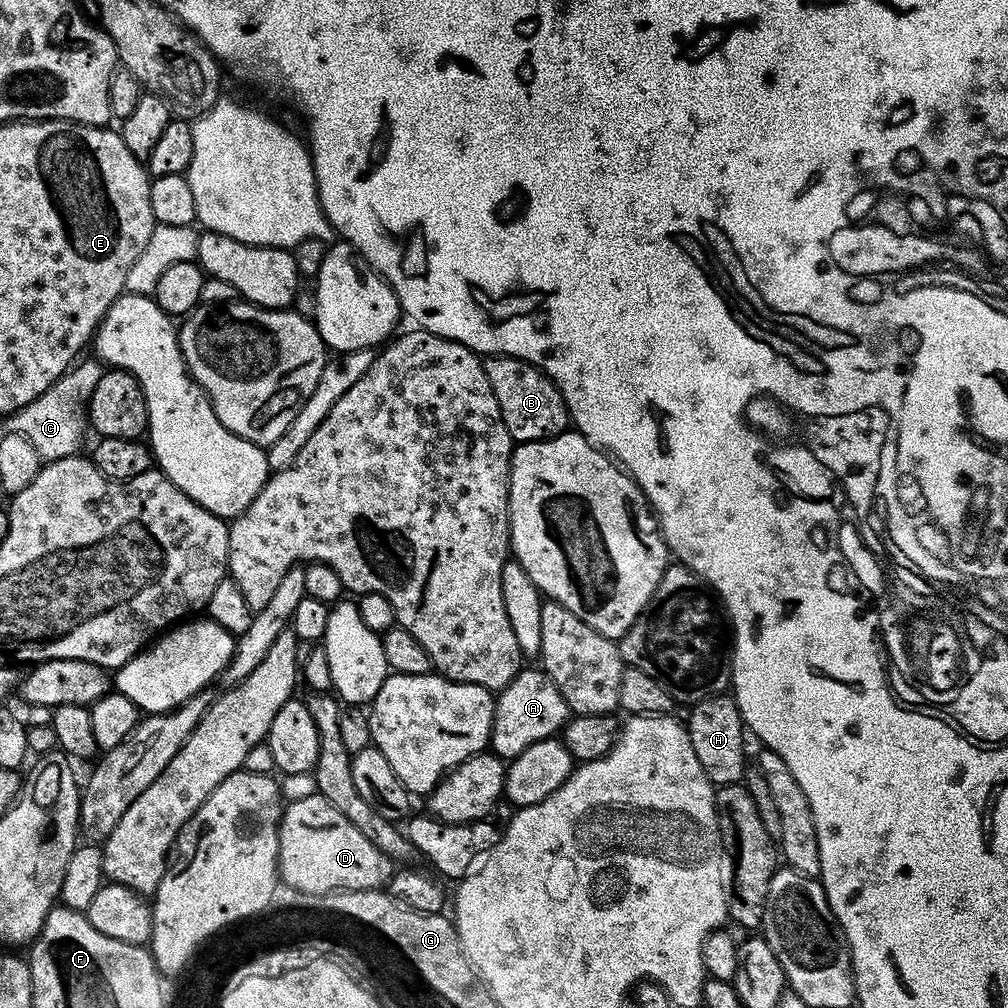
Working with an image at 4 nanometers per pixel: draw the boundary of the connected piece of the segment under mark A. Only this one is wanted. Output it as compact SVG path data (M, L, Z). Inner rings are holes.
M521 667L519 674L506 687L499 689L494 703L496 709L492 719L490 748L505 762L518 758L518 754L522 754L522 750L527 750L528 747L534 746L534 742L553 739L570 719L566 698L562 698L562 694L558 694L558 686L554 686L552 679L539 667Z

